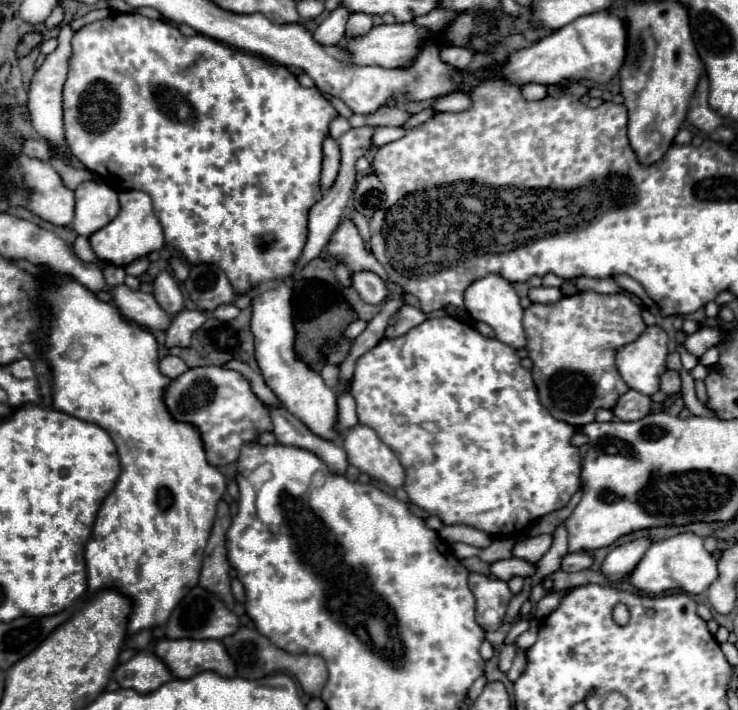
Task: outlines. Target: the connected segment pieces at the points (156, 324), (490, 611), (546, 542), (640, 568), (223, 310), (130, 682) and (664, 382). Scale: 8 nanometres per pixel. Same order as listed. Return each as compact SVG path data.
M125 284L117 286L113 292L113 302L121 310L121 314L139 326L145 326L149 330L167 330L171 324L171 316L157 306L153 294L145 294L141 290L133 292Z
M477 572L469 574L469 590L477 600L477 622L485 630L497 630L503 624L511 590L505 580L489 578Z
M541 534L541 536L529 536L529 538L517 538L515 546L513 546L513 556L515 558L523 558L527 562L537 564L541 560L541 556L549 550L551 546L551 534Z
M681 532L673 538L653 542L635 570L627 576L627 582L641 592L663 594L669 590L681 590L687 594L701 594L717 578L717 560L703 548L703 538L693 532Z
M225 304L225 306L219 306L219 308L213 312L213 316L215 316L217 320L221 320L221 322L229 322L229 320L235 320L235 318L239 316L239 308L233 306L233 304Z
M141 652L117 666L115 680L123 688L137 690L139 694L149 694L157 690L157 686L163 686L165 682L173 680L173 676L153 652Z
M667 370L667 372L661 376L661 384L659 384L659 388L661 388L661 392L663 392L663 394L667 394L667 396L671 396L671 394L679 392L679 390L681 390L679 374L677 374L677 372L673 372L673 370Z

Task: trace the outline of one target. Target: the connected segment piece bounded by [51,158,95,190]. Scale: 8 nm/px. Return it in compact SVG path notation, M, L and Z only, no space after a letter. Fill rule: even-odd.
M55 158L51 164L53 164L53 168L61 174L65 186L69 186L71 190L75 190L81 182L85 182L85 180L93 180L93 178L95 178L95 174L93 174L91 170L87 170L87 168L81 168L81 170L79 170L79 168L73 168L73 166L61 162L59 158Z

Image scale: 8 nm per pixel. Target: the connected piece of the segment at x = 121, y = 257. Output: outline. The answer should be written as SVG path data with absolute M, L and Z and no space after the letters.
M139 190L121 192L119 204L121 204L119 216L113 222L109 222L105 228L95 232L89 238L89 242L95 250L95 254L99 256L99 260L115 264L115 266L127 266L137 258L143 258L151 252L161 250L165 244L165 238L163 238L163 226L153 212L153 204L151 204L149 194L139 192Z

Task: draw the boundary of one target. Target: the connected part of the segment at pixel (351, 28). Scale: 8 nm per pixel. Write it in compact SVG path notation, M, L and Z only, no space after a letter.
M351 14L349 22L347 22L347 38L355 38L355 36L363 36L373 28L373 20L369 14Z

